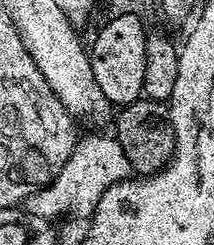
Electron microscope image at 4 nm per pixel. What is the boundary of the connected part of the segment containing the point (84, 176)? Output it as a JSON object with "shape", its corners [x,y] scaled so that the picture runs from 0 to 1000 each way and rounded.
{"shape":[[[393,551],[350,596],[350,624],[285,678],[248,747],[173,771],[126,804],[117,849],[201,898],[238,898],[252,882],[313,882],[336,865],[350,882],[421,886],[472,824],[472,792],[509,776],[509,759],[570,751],[617,731],[612,665],[584,645],[584,612],[565,612],[556,576],[533,551]]]}

